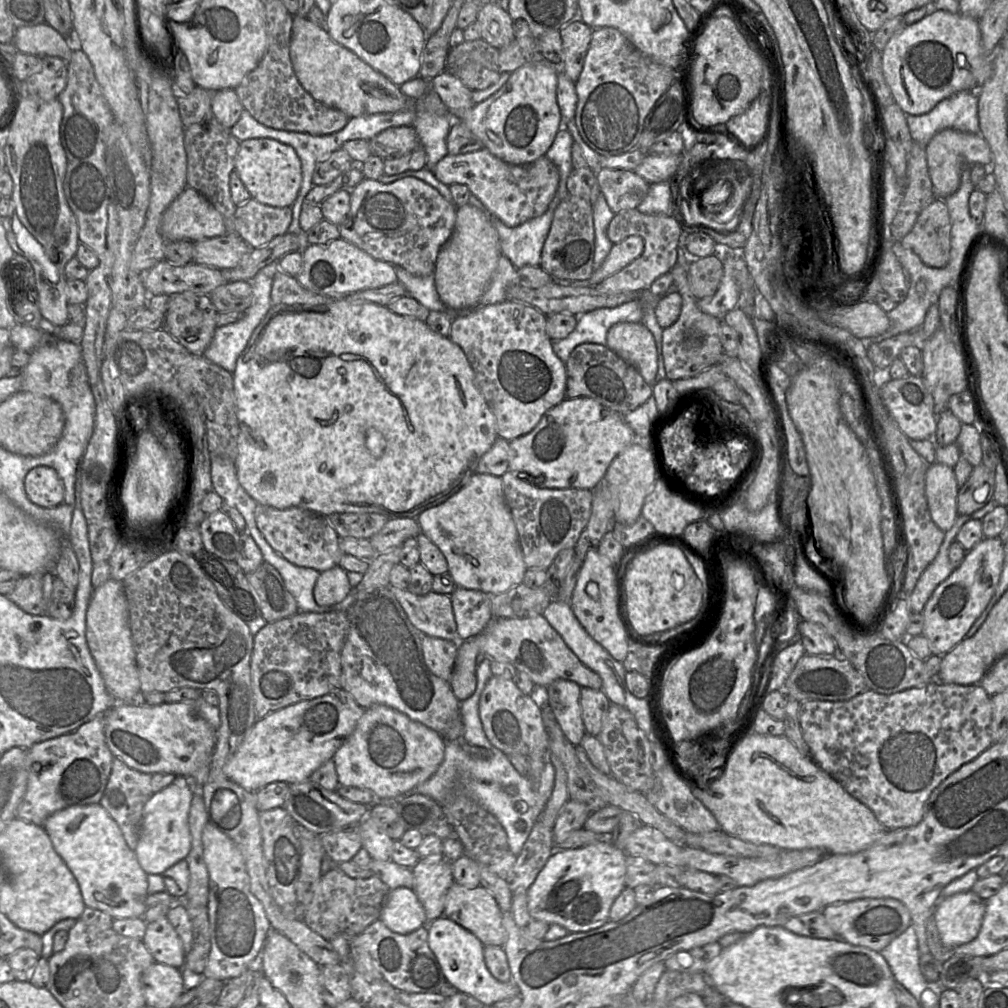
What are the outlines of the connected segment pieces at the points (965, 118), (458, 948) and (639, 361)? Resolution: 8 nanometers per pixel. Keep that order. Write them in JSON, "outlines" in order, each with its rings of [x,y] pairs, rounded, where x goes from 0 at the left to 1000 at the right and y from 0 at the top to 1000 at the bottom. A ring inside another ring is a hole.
{"outlines":[[[[952,90],[934,99],[924,110],[915,114],[899,113],[902,131],[907,141],[920,145],[923,138],[932,130],[944,127],[953,131],[971,132],[970,92]]],[[[441,909],[425,916],[424,922],[427,941],[434,949],[443,974],[455,984],[485,998],[500,991],[516,988],[515,979],[510,973],[496,974],[486,965],[480,952],[480,938],[469,926]]],[[[637,319],[609,321],[603,327],[601,343],[627,361],[643,381],[649,380],[652,345],[648,331]]]]}

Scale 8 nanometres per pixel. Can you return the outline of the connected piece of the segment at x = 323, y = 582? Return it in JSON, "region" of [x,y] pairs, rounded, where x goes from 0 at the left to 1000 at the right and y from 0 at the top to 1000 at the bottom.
{"region":[[[332,562],[317,567],[311,584],[311,591],[316,601],[328,602],[339,597],[348,584],[344,566]]]}

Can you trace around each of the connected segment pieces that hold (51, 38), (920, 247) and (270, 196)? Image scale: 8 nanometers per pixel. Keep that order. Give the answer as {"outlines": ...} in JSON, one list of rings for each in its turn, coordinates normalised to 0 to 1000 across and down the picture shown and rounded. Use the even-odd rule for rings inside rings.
{"outlines":[[[[48,23],[18,27],[12,41],[17,51],[38,57],[57,56],[65,62],[70,58],[72,44]]],[[[929,196],[917,206],[893,241],[910,252],[920,264],[938,265],[943,246],[943,218],[938,201]]],[[[251,137],[238,141],[233,156],[233,170],[249,196],[269,205],[289,205],[300,183],[300,164],[293,148],[268,137]]]]}

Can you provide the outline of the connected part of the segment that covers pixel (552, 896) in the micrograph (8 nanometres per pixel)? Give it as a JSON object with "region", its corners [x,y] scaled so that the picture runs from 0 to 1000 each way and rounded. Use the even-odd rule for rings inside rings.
{"region":[[[602,832],[576,841],[549,845],[523,884],[527,909],[544,918],[559,919],[565,926],[581,925],[598,919],[604,914],[608,895],[621,880],[621,851],[622,847]]]}

